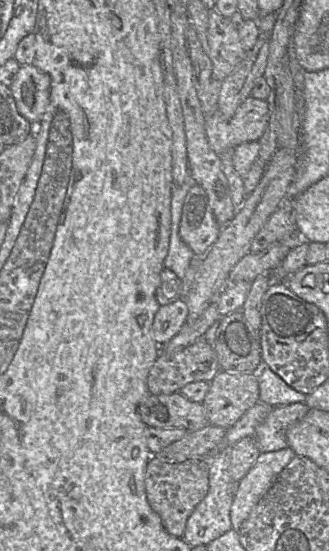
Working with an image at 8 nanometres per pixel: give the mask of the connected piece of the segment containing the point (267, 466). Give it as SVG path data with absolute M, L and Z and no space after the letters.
M289 446L277 451L260 453L254 465L240 480L233 498L230 510L232 529L240 529L251 511L295 456L295 452Z

